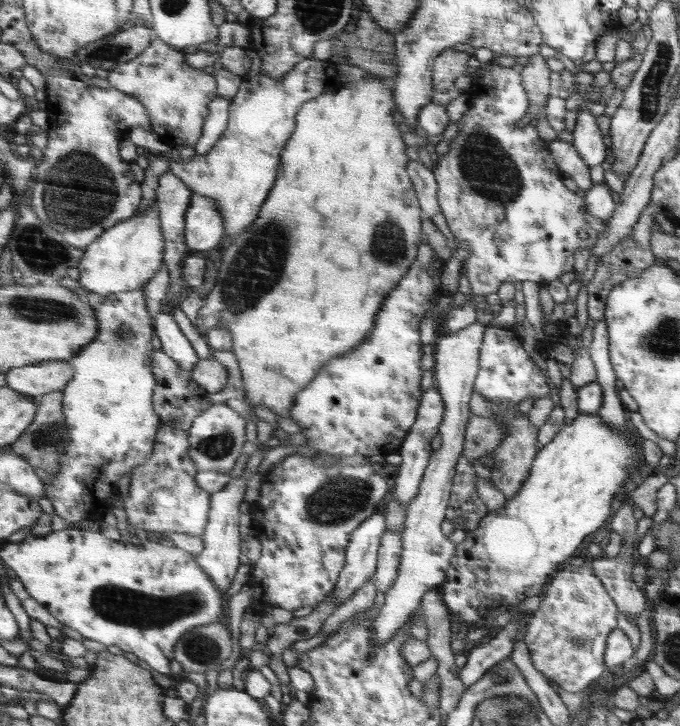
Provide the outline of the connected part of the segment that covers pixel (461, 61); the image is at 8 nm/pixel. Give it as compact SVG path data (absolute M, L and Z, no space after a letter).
M447 49L437 56L433 67L433 87L436 92L445 92L454 87L456 78L469 75L466 71L470 54Z

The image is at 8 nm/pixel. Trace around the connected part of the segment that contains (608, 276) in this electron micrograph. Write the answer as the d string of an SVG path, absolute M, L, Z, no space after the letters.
M648 203L643 210L637 223L633 226L630 235L625 236L618 244L615 244L606 254L600 255L594 278L586 285L588 291L587 312L590 323L605 317L605 304L609 292L625 280L638 276L645 268L656 264L657 260L651 251L649 240L654 228L655 215L658 208L652 203Z

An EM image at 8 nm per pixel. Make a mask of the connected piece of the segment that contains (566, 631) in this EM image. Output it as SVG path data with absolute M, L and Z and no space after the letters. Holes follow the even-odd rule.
M589 563L558 572L543 591L540 606L531 611L524 642L533 667L566 692L578 693L604 672L604 650L616 628L616 606ZM584 590L590 602L584 602Z

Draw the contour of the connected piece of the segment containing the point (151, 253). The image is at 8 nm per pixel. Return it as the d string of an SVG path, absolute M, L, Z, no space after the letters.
M155 202L141 212L141 215L133 215L105 232L93 246L87 248L79 266L81 286L90 292L108 296L134 291L147 284L163 264L165 242L160 223L159 208Z

